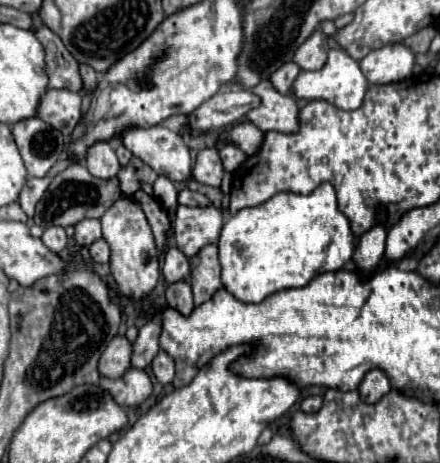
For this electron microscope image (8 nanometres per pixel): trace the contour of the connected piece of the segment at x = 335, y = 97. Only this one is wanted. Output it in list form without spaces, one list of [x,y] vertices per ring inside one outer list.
[[[331,49],[327,55],[327,63],[317,69],[317,71],[301,71],[297,75],[297,79],[293,81],[293,95],[305,101],[315,101],[315,99],[323,99],[333,103],[339,109],[357,109],[363,103],[365,91],[367,91],[367,79],[359,69],[359,63],[355,59],[351,59],[343,49]]]

